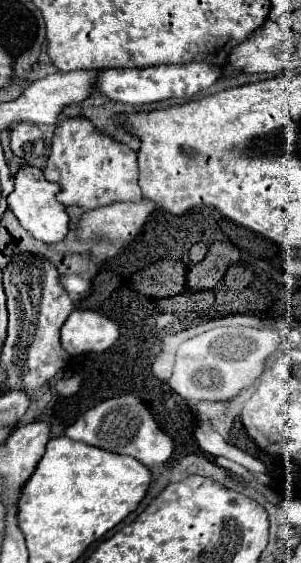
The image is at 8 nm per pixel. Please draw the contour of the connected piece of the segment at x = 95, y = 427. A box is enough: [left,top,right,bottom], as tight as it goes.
[66,393,174,467]

